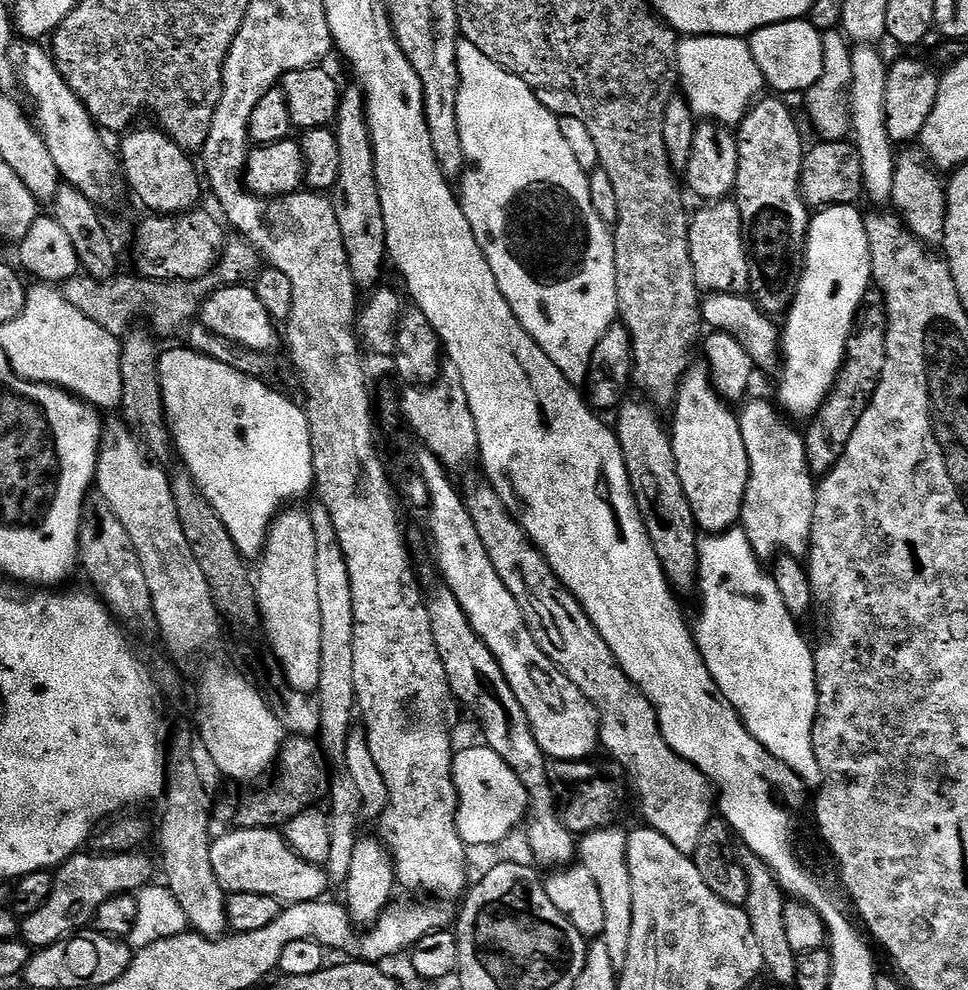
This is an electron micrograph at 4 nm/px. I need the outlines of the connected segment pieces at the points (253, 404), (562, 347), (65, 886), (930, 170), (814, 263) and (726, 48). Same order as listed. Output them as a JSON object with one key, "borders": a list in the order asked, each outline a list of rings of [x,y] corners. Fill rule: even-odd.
{"borders":[[[[187,346],[161,351],[160,385],[168,431],[172,433],[175,451],[184,459],[183,467],[198,482],[206,502],[214,506],[226,526],[236,549],[245,558],[259,557],[272,517],[287,500],[311,493],[316,475],[310,446],[308,414],[280,392],[275,392],[263,379],[247,376],[214,358],[194,352]]],[[[461,39],[457,43],[456,57],[460,71],[458,126],[462,134],[465,166],[462,179],[459,181],[460,188],[458,184],[458,199],[466,214],[466,222],[470,222],[470,230],[474,230],[474,238],[478,238],[478,246],[482,250],[486,262],[490,262],[490,270],[494,270],[494,278],[498,278],[498,290],[502,290],[506,302],[510,302],[510,310],[514,310],[518,322],[528,331],[530,338],[534,338],[534,342],[538,342],[538,346],[542,346],[546,358],[550,358],[550,362],[554,362],[554,366],[558,366],[558,370],[562,370],[562,374],[566,374],[566,378],[571,384],[583,385],[588,378],[594,346],[598,346],[598,342],[602,342],[602,334],[606,334],[609,326],[617,323],[618,320],[616,310],[618,302],[616,241],[613,229],[604,224],[602,218],[598,218],[598,210],[594,210],[594,202],[590,202],[589,173],[585,172],[582,166],[578,166],[578,158],[574,158],[574,153],[566,143],[566,138],[562,138],[562,130],[556,113],[546,106],[542,106],[542,102],[538,102],[536,95],[532,93],[530,86],[526,86],[526,82],[522,82],[522,78],[518,78],[512,72],[498,66],[490,58],[486,58],[486,54],[482,54],[482,50],[478,50],[478,46],[474,46],[469,40]]],[[[88,850],[77,852],[55,869],[54,890],[50,890],[50,898],[46,898],[46,903],[34,910],[34,914],[20,920],[19,939],[29,948],[39,950],[87,929],[95,921],[96,911],[102,902],[110,902],[110,898],[118,894],[139,893],[141,888],[153,883],[152,860],[146,853],[147,851],[137,850],[91,856]]],[[[908,146],[896,157],[894,170],[894,190],[890,201],[897,216],[904,221],[923,244],[943,245],[946,234],[946,206],[948,189],[945,181],[940,181],[941,173],[930,163],[925,151],[919,146]]],[[[833,204],[819,209],[811,217],[808,226],[808,242],[804,246],[804,272],[800,275],[800,285],[792,307],[786,313],[788,321],[782,324],[782,367],[778,372],[778,404],[789,417],[815,416],[824,404],[824,399],[832,393],[836,378],[844,367],[844,351],[848,345],[848,337],[854,331],[856,313],[860,311],[864,295],[873,283],[870,242],[866,234],[864,216],[858,209],[859,207],[851,204]]],[[[685,37],[680,40],[676,63],[682,94],[693,113],[706,120],[714,119],[717,123],[738,126],[761,95],[760,90],[766,86],[751,45],[743,37]]]]}

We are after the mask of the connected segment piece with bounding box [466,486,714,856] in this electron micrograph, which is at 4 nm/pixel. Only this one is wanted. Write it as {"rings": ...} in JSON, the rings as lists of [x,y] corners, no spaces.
{"rings":[[[491,486],[483,487],[474,489],[472,497],[467,497],[470,518],[474,518],[474,526],[478,526],[478,538],[482,538],[482,546],[486,546],[490,562],[494,562],[494,570],[498,570],[498,578],[502,578],[506,590],[514,594],[514,602],[518,602],[522,618],[526,618],[526,626],[530,626],[530,634],[534,634],[534,642],[538,642],[540,649],[592,704],[600,725],[603,751],[608,751],[636,783],[643,823],[678,846],[682,854],[692,856],[698,850],[706,826],[714,819],[713,785],[693,764],[670,750],[660,733],[651,702],[640,693],[637,684],[630,682],[622,666],[618,666],[610,646],[606,646],[586,610],[582,610],[574,594],[552,573],[546,558],[508,513],[502,498],[498,498]]]}

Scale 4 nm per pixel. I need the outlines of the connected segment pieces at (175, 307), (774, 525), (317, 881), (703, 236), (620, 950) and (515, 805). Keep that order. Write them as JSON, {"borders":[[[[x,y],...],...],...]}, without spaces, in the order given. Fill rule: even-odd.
{"borders":[[[[81,274],[64,281],[62,291],[66,302],[76,310],[82,310],[86,318],[98,322],[102,330],[120,338],[137,323],[139,316],[149,320],[151,331],[157,337],[172,336],[176,331],[187,329],[199,317],[200,306],[210,294],[209,281],[202,280],[145,280],[139,275],[117,275],[110,280],[99,280]]],[[[751,400],[738,412],[742,442],[746,442],[750,462],[750,478],[740,524],[746,538],[750,538],[754,554],[762,562],[771,561],[781,554],[807,557],[812,543],[817,481],[808,468],[803,435],[787,424],[789,421],[773,401],[772,405],[768,400]]],[[[233,828],[233,832],[225,836],[217,835],[210,850],[210,863],[214,865],[214,874],[218,874],[218,882],[225,893],[266,894],[285,905],[319,900],[329,895],[328,873],[321,865],[302,859],[285,842],[283,831],[275,828]]],[[[725,198],[715,202],[705,203],[704,208],[700,208],[691,213],[688,225],[688,241],[690,242],[690,262],[694,266],[696,275],[696,287],[701,293],[711,294],[714,292],[734,292],[744,294],[750,288],[750,262],[748,261],[748,251],[744,245],[742,230],[742,214],[738,210],[735,199]]],[[[609,826],[587,833],[579,841],[578,860],[586,866],[586,870],[590,870],[590,878],[594,878],[598,894],[602,894],[602,906],[606,909],[602,942],[606,946],[606,954],[610,954],[610,962],[614,962],[617,970],[622,970],[630,954],[630,929],[634,926],[634,890],[626,858],[628,832],[616,827]]],[[[479,747],[468,748],[465,752],[457,751],[452,761],[452,781],[456,784],[456,795],[460,798],[460,804],[456,808],[456,825],[458,834],[468,846],[502,843],[520,823],[520,827],[525,823],[526,816],[520,812],[529,811],[530,808],[528,790],[518,774],[493,748]]]]}

